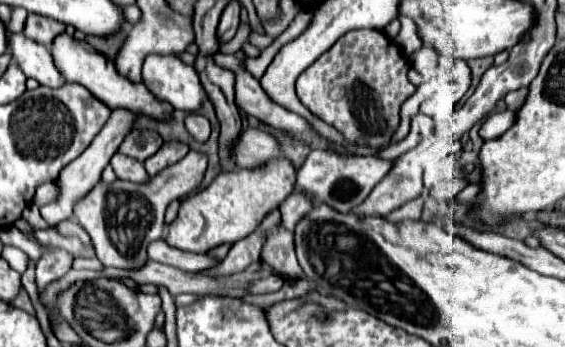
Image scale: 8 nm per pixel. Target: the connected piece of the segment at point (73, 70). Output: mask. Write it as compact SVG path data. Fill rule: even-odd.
M62 32L52 42L52 58L54 58L54 64L60 70L60 74L64 74L66 82L78 82L78 84L86 86L96 98L104 100L104 104L108 104L112 110L114 108L128 108L128 110L136 110L140 114L146 114L146 116L158 118L158 120L168 118L172 112L172 106L168 102L162 102L156 96L152 96L144 88L144 84L132 84L128 78L120 76L116 72L114 62L110 58L106 58L104 54L94 52L94 48L86 40L80 42L80 40L74 40L74 36Z

